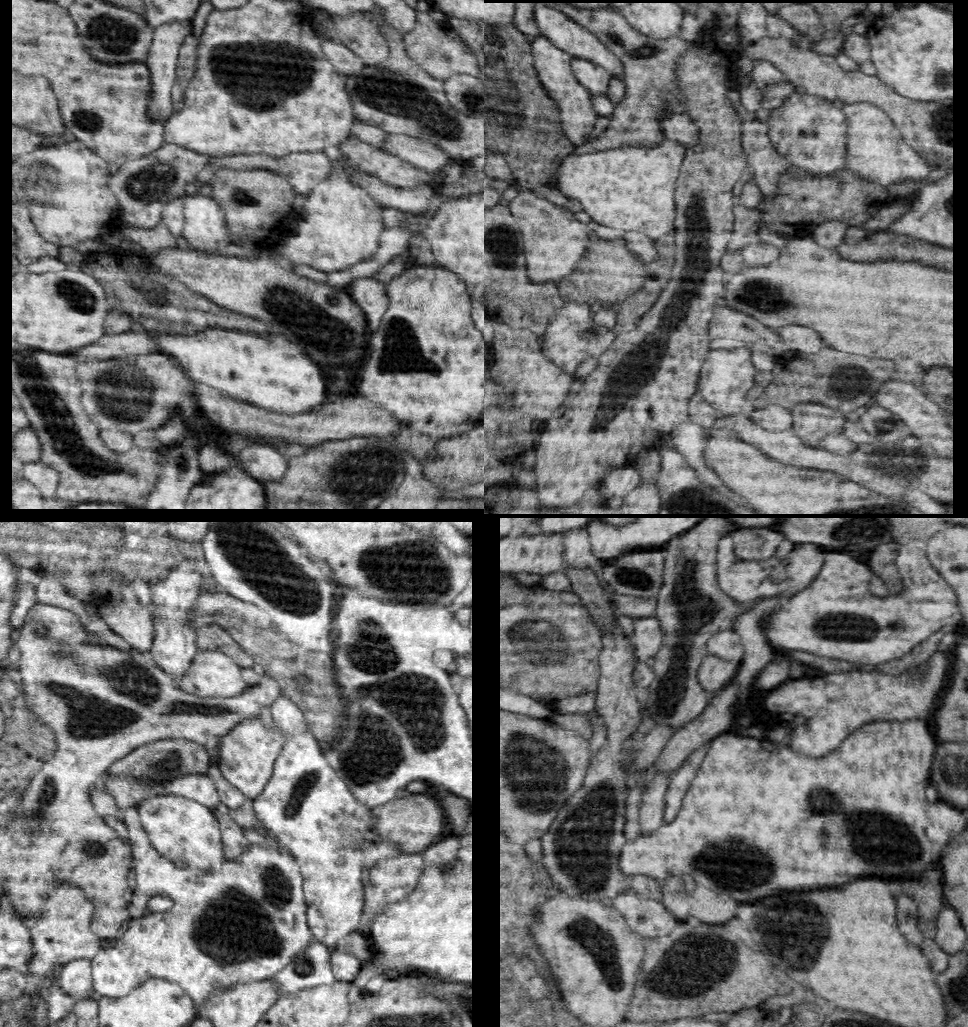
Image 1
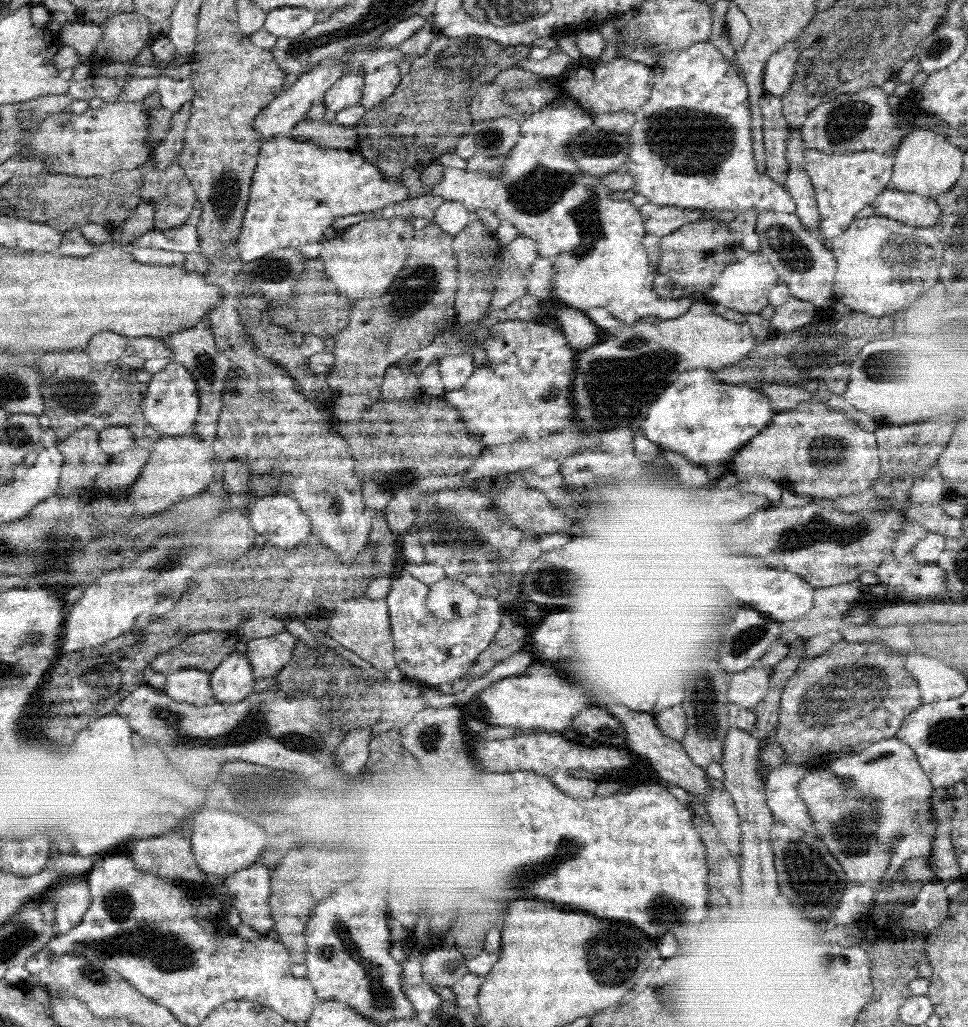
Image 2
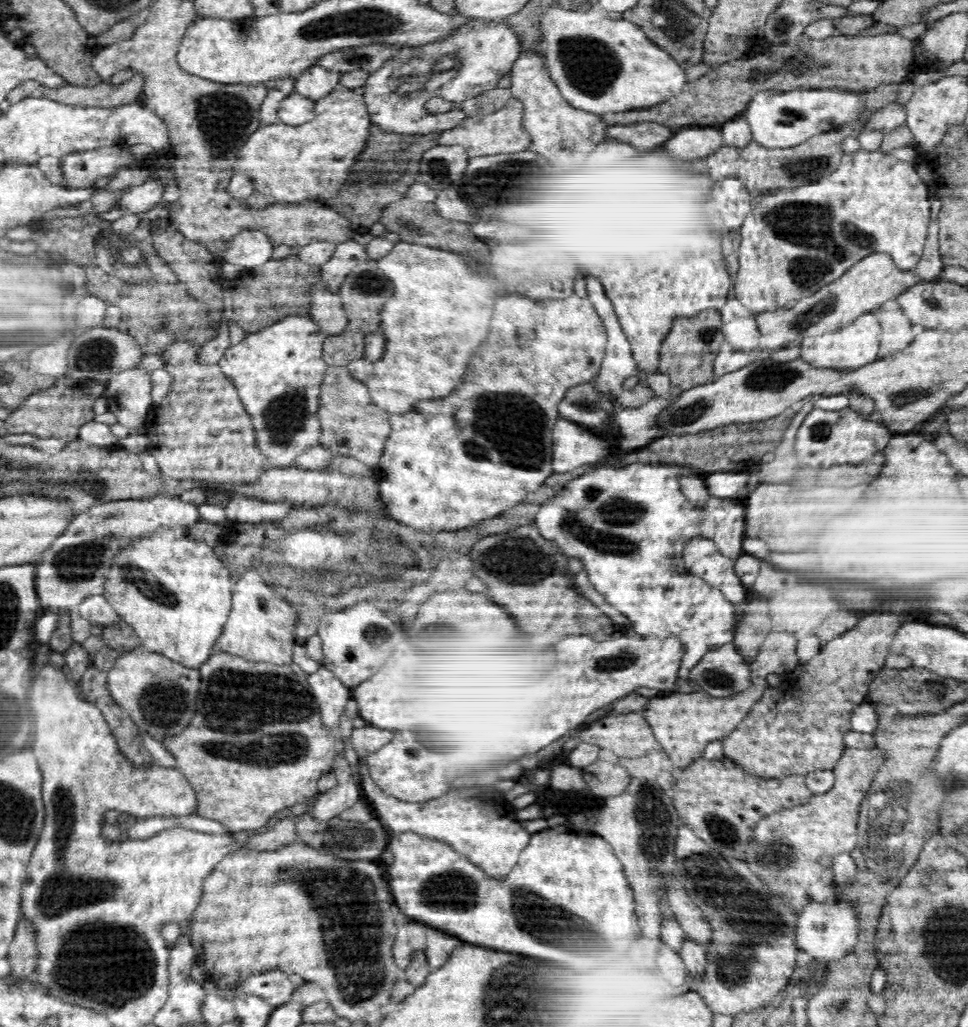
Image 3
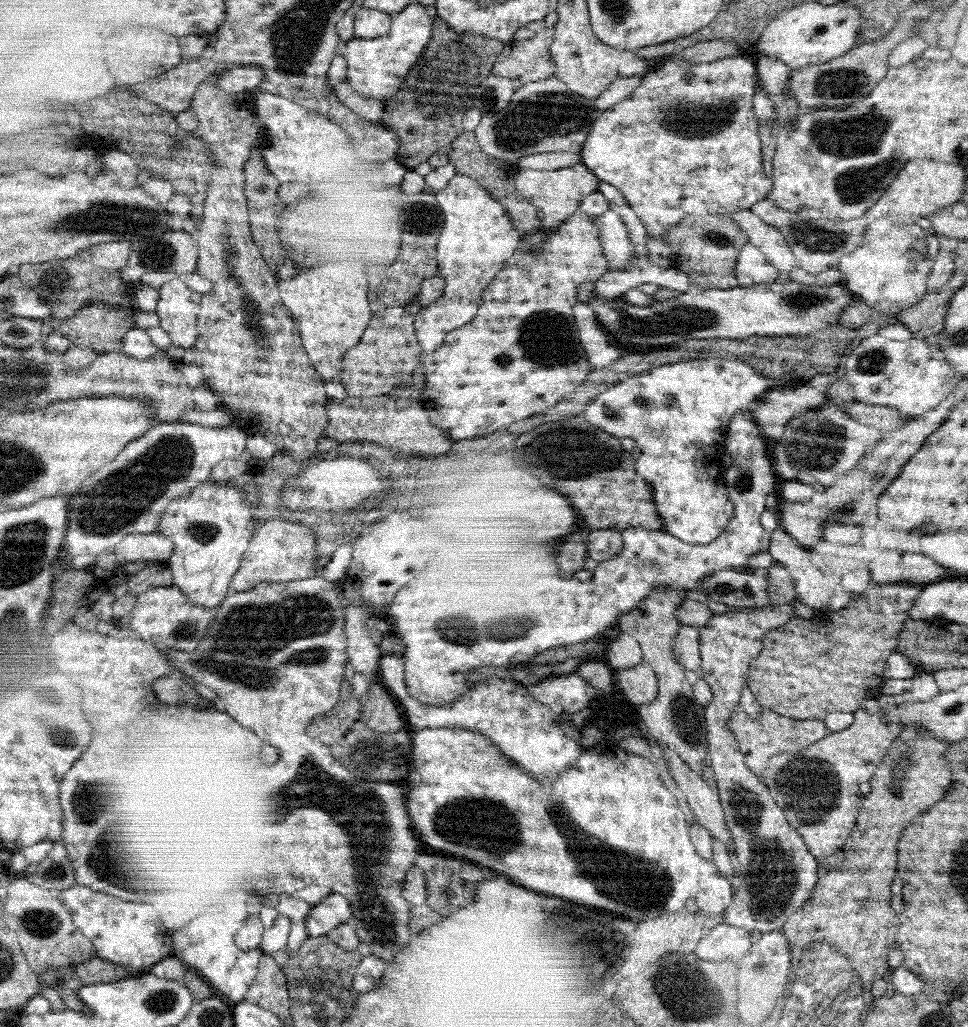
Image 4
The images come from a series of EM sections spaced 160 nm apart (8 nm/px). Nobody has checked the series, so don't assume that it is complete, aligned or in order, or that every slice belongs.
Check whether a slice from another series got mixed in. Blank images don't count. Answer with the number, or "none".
none

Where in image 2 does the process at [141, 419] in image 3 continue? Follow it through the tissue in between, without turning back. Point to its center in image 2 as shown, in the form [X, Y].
[171, 406]

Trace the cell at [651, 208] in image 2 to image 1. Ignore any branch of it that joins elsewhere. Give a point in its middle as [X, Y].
[300, 170]

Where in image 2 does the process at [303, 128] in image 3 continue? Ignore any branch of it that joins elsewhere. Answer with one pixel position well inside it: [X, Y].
[379, 87]

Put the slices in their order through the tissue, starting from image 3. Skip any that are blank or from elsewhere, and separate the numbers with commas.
3, 4, 1, 2

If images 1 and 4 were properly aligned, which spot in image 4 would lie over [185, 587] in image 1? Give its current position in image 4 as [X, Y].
[202, 531]

